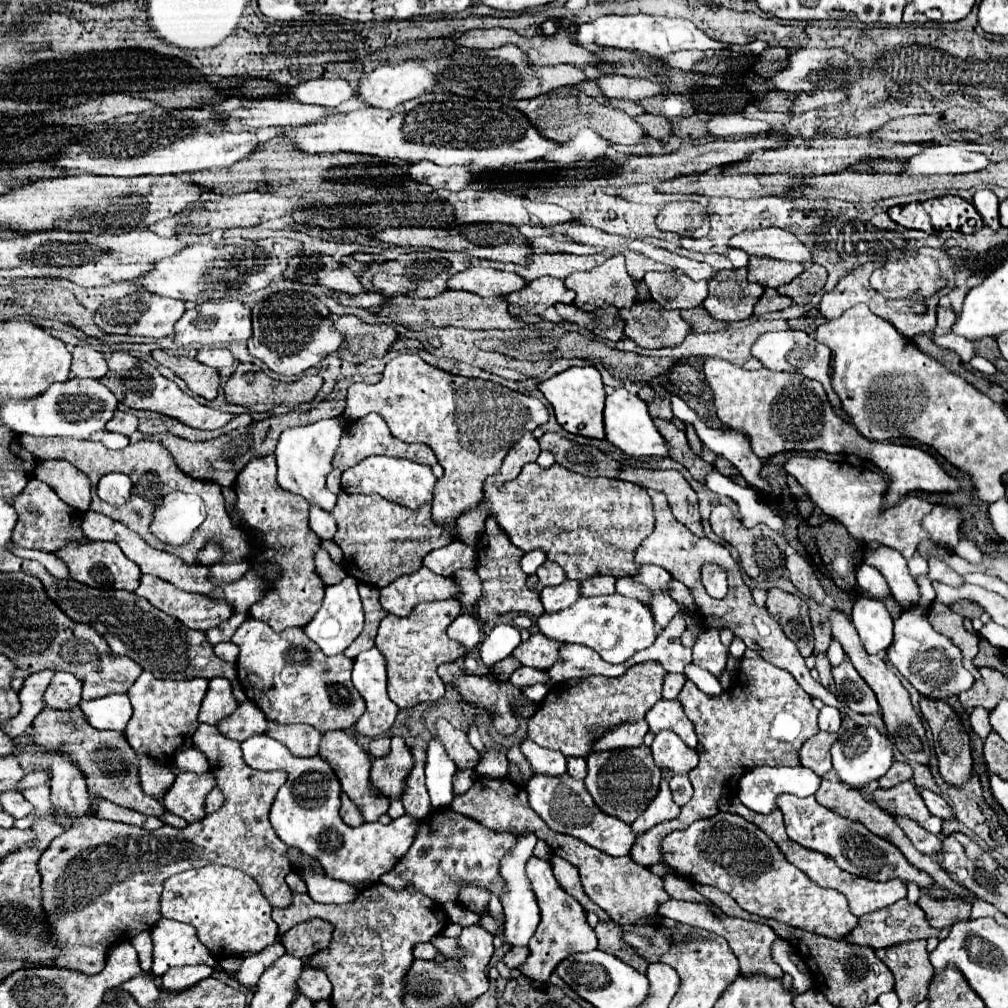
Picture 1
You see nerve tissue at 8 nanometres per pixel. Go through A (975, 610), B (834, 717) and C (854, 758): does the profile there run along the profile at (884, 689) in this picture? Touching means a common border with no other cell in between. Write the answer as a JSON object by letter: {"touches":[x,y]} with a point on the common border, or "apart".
{"A":"apart","B":"apart","C":{"touches":[890,738]}}

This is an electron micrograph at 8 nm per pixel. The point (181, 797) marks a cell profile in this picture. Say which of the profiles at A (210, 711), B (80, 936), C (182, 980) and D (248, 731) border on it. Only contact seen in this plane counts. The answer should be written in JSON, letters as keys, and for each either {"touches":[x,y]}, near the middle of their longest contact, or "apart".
{"A":"apart","B":{"touches":[214,776]},"C":"apart","D":"apart"}

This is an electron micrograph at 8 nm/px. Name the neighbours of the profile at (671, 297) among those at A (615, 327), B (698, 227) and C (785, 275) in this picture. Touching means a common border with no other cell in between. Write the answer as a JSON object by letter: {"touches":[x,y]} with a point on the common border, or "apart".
{"A":"apart","B":"apart","C":"apart"}

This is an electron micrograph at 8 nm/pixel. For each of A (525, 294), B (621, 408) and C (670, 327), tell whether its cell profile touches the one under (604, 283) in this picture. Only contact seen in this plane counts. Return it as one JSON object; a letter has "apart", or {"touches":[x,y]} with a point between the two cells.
{"A":{"touches":[570,289]},"B":"apart","C":{"touches":[627,307]}}

